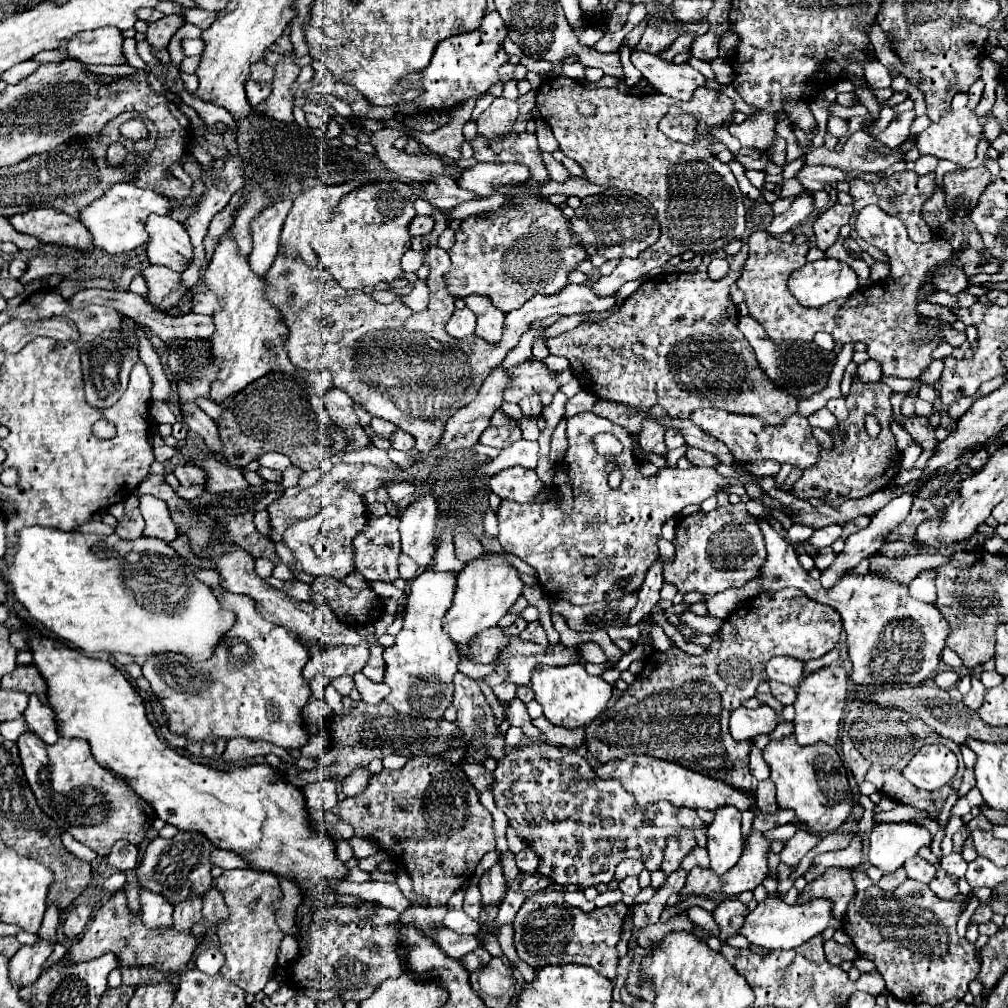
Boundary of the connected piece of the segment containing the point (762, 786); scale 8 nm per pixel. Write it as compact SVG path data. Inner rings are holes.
M770 779L758 783L755 814L773 814L779 810L776 800L776 788Z

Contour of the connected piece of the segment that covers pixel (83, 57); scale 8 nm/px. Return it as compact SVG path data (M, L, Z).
M99 28L93 32L79 32L69 38L61 48L69 58L85 64L123 64L125 56L121 52L123 36L115 28Z

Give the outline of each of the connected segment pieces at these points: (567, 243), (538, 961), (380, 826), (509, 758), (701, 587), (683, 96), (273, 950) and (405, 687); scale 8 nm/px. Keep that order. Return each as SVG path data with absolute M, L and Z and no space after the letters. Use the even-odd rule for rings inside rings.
M481 134L471 142L473 158L479 162L515 162L529 168L531 178L515 196L507 196L505 204L487 216L469 216L455 232L455 244L449 250L451 268L445 274L447 292L455 298L481 294L491 300L501 312L521 308L535 294L551 296L569 284L569 272L589 258L587 250L575 240L569 218L563 210L541 196L539 190L551 178L541 158L535 134L505 134L501 140L489 140Z
M525 900L521 910L513 920L515 948L521 960L529 966L539 968L547 964L585 964L605 978L613 980L617 974L617 942L621 938L623 916L627 906L623 902L603 906L591 912L583 912L575 906L547 904L537 906L533 900Z
M417 754L399 770L383 768L371 776L361 794L345 798L331 812L351 824L355 836L377 844L409 872L413 892L427 898L427 904L411 904L401 918L413 918L405 920L405 926L413 924L431 940L449 910L447 904L433 902L447 902L471 880L481 858L495 850L489 810L479 802L479 792L467 780L461 762L449 762L443 754Z
M527 742L525 748L509 750L505 758L497 762L497 770L493 774L495 804L507 814L509 824L517 830L525 844L535 848L535 852L541 856L539 874L551 874L553 882L561 886L575 884L589 888L597 884L609 884L613 880L615 866L623 858L641 860L649 872L659 870L663 862L665 838L679 834L681 826L695 828L703 824L695 810L673 808L669 802L659 802L651 806L651 810L639 810L635 806L635 798L627 794L619 782L595 778L591 764L583 756L575 754L573 750L555 748L543 742Z
M743 502L717 506L711 512L685 516L677 524L673 544L677 550L675 562L665 562L663 576L667 582L673 582L681 594L717 594L727 588L739 588L741 584L753 580L767 560L765 542L763 538L759 538L759 526L755 522L755 516L747 514ZM741 528L745 530L741 532Z
M633 52L631 62L641 72L641 76L649 84L653 84L661 94L683 102L691 100L695 90L705 86L707 82L705 76L693 70L693 66L687 62L675 64L647 52Z
M225 870L223 876L217 878L217 888L223 892L229 908L227 920L221 920L217 926L217 936L225 954L225 966L221 972L225 978L239 982L245 992L257 994L271 978L271 970L277 966L279 944L285 938L285 932L277 926L271 910L271 902L283 896L277 876L257 870Z
M425 570L419 574L409 588L407 596L407 606L405 606L405 618L403 618L403 628L395 636L395 644L383 652L385 658L385 684L391 688L391 694L385 698L387 704L391 704L397 712L411 714L417 718L429 718L429 720L441 720L445 708L453 702L453 676L457 672L457 662L459 654L447 632L443 630L443 616L451 606L455 592L455 574L453 572L433 572Z

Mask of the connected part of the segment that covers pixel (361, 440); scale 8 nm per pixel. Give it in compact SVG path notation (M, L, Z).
M333 388L331 394L327 392L323 396L323 402L327 404L327 412L329 412L331 420L335 424L339 424L339 428L345 430L345 434L351 440L351 444L345 448L345 452L365 448L369 444L369 438L367 438L363 426L359 426L357 416L353 414L353 400L347 394L343 394L343 390Z

